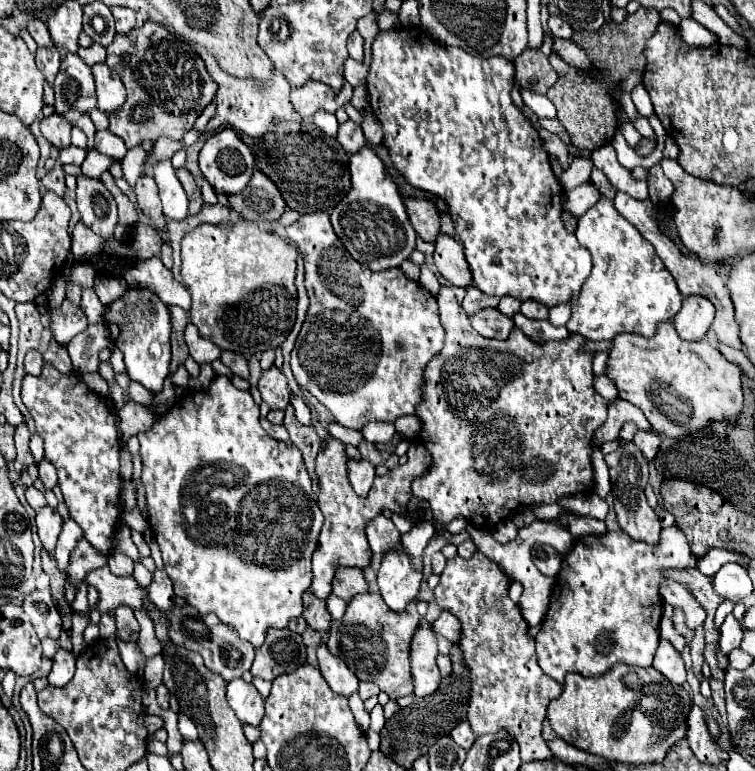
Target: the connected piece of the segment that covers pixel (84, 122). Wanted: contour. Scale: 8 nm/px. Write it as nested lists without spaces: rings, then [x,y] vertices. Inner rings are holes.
[[[83,113],[77,121],[77,126],[82,129],[88,136],[88,147],[87,149],[94,149],[94,137],[96,129],[90,117]]]

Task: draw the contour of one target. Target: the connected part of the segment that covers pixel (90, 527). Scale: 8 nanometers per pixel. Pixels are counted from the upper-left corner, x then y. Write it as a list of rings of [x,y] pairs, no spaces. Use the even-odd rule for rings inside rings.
[[[46,363],[40,377],[26,375],[22,381],[22,403],[30,411],[36,433],[44,439],[44,451],[46,459],[56,467],[58,473],[58,485],[64,495],[64,503],[70,511],[70,517],[82,527],[84,537],[102,553],[108,551],[110,539],[114,533],[114,527],[118,523],[118,517],[122,513],[120,507],[120,433],[116,433],[116,415],[108,407],[108,403],[98,397],[94,391],[88,389],[80,373],[70,371],[66,375],[58,373],[52,363]]]

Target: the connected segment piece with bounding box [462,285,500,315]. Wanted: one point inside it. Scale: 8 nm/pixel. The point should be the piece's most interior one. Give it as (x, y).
(474, 301)

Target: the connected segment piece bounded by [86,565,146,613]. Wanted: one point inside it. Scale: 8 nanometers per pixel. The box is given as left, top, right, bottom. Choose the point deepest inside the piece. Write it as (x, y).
(114, 591)

